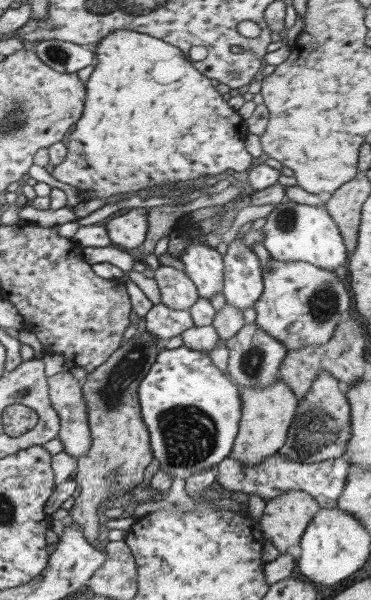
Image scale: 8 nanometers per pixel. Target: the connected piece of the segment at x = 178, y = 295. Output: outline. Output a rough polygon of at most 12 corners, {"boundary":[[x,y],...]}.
{"boundary":[[160,265],[153,273],[160,303],[188,310],[199,297],[184,271]]}

